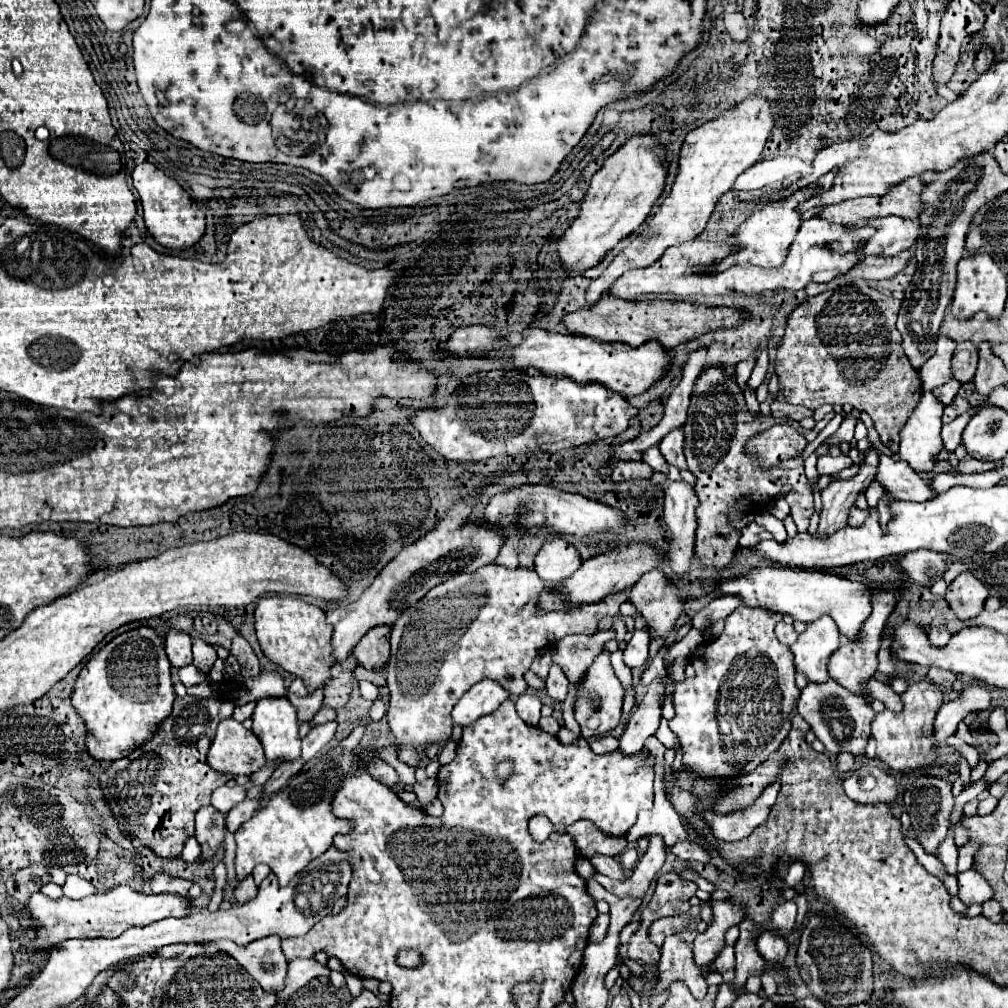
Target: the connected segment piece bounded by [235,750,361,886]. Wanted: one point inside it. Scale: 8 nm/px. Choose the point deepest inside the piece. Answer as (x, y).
(296, 825)

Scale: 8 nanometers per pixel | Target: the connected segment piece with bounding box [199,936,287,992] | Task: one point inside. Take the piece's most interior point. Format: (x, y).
(263, 959)

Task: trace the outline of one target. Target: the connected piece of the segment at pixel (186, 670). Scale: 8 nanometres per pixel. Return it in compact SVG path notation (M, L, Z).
M187 664L187 666L181 666L179 668L179 680L185 684L185 686L193 686L193 684L199 684L199 682L205 682L209 676L205 672L201 672L197 666L193 664Z

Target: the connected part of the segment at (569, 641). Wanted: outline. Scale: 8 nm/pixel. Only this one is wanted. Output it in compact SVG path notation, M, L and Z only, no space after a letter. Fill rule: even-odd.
M611 630L593 634L593 636L587 636L587 634L565 636L551 650L553 662L557 666L561 666L561 670L565 672L565 676L571 682L577 682L581 678L581 674L585 674L585 668L589 668L589 664L593 662L595 654L601 652L603 642L607 642L611 638L613 638Z

